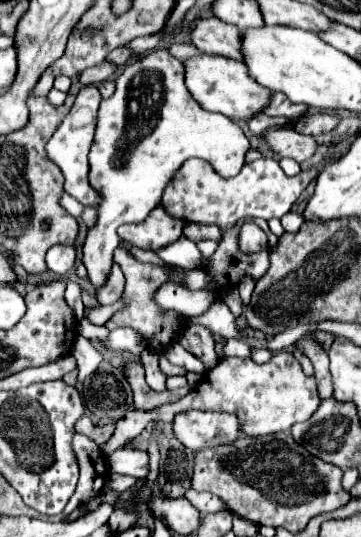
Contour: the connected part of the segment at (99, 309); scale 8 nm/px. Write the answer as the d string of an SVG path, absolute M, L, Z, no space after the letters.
M116 302L112 306L92 306L92 308L86 310L84 318L90 320L92 324L96 324L96 326L102 326L116 310L120 310L120 302Z

